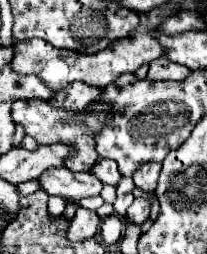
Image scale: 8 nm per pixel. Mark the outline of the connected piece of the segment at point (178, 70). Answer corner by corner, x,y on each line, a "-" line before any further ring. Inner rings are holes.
159,57
159,59
155,59
155,61
149,63
149,73
147,73
147,77
149,77
149,79
163,79
163,81
165,81
165,79
181,81
181,79
185,79
189,73
191,73
191,69
187,69
185,65
175,63
175,61
167,59
167,57

